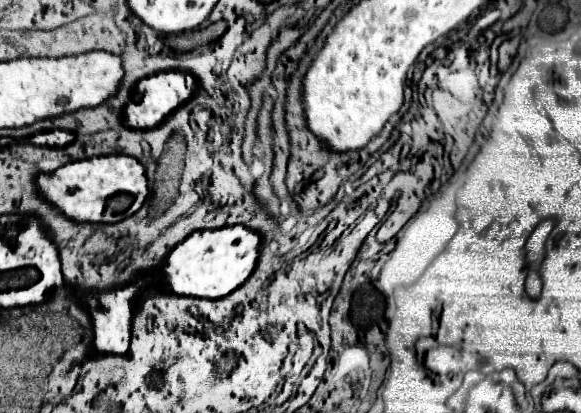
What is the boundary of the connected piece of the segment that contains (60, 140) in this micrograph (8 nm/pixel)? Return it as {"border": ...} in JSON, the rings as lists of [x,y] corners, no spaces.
{"border":[[[50,130],[50,132],[40,132],[40,134],[34,134],[30,136],[32,144],[38,144],[38,146],[66,146],[66,144],[72,144],[76,140],[74,132],[68,132],[68,130]]]}

